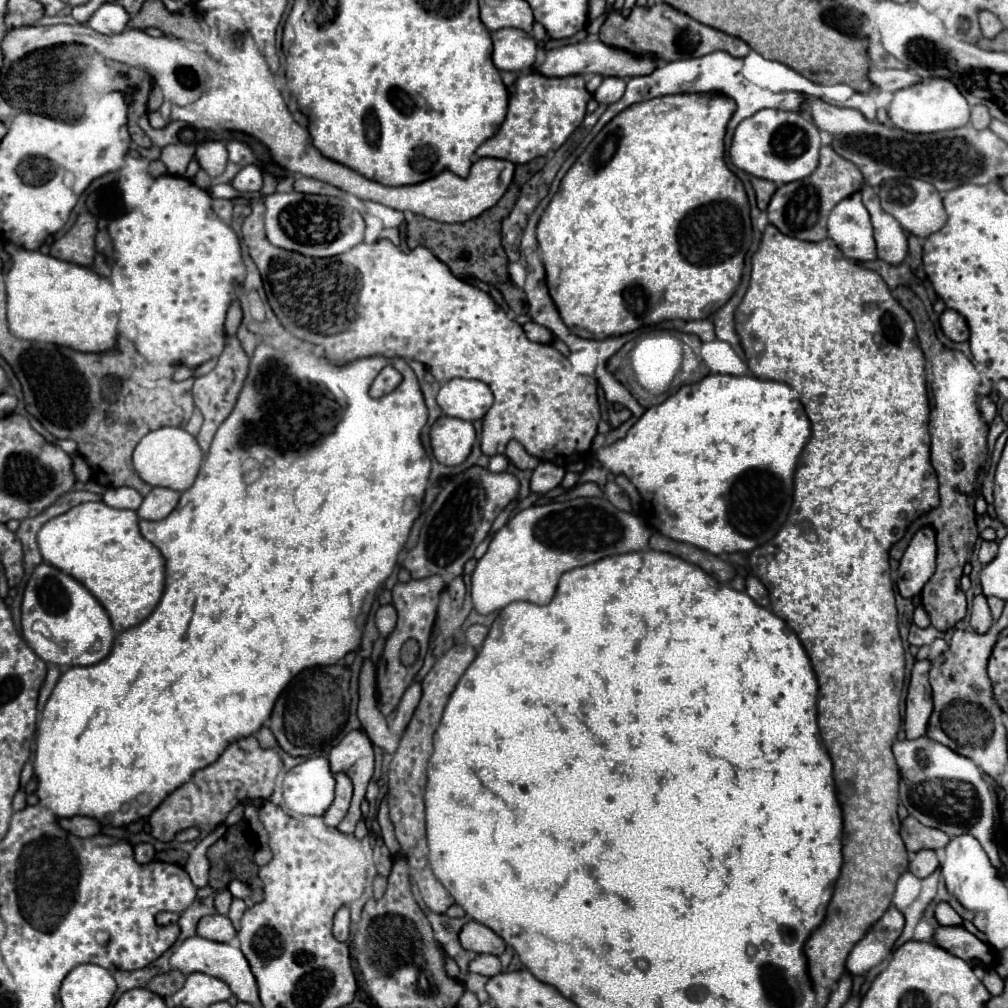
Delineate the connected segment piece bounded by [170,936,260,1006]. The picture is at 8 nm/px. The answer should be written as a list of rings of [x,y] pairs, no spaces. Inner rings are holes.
[[[192,936],[192,938],[186,938],[180,946],[176,946],[172,950],[170,966],[176,968],[176,970],[180,970],[182,974],[204,972],[208,976],[220,978],[220,980],[224,980],[230,986],[230,990],[236,994],[238,1000],[248,1002],[248,1004],[256,1004],[256,1006],[260,1004],[258,992],[256,992],[256,982],[254,982],[254,976],[250,972],[248,960],[244,958],[244,954],[240,952],[240,948],[236,948],[236,946],[212,942],[212,940],[206,940],[206,938],[200,938],[200,936]]]

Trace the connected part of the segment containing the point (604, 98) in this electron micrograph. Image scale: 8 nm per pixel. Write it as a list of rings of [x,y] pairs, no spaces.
[[[604,78],[604,82],[594,92],[594,98],[600,104],[614,104],[624,94],[624,88],[626,88],[626,82],[622,78]]]

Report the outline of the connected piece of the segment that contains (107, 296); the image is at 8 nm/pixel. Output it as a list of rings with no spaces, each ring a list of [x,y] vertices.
[[[18,250],[12,260],[14,264],[6,276],[6,294],[8,328],[16,338],[68,346],[78,352],[108,352],[116,346],[116,322],[120,310],[114,306],[114,290],[104,276],[98,276],[90,268],[58,260],[50,254],[40,254],[38,250]]]

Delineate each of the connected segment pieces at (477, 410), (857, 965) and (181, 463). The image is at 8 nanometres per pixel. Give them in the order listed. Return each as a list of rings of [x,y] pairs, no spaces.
[[[452,378],[438,392],[438,406],[444,414],[462,420],[480,420],[492,406],[494,398],[482,380]]]
[[[890,906],[888,912],[852,948],[846,960],[846,970],[852,976],[862,976],[876,964],[880,964],[892,952],[894,942],[898,940],[902,928],[904,928],[904,916],[894,906]]]
[[[158,428],[148,432],[134,450],[134,468],[138,476],[150,486],[164,486],[176,492],[188,490],[202,464],[202,450],[196,444],[196,438],[184,428]]]

